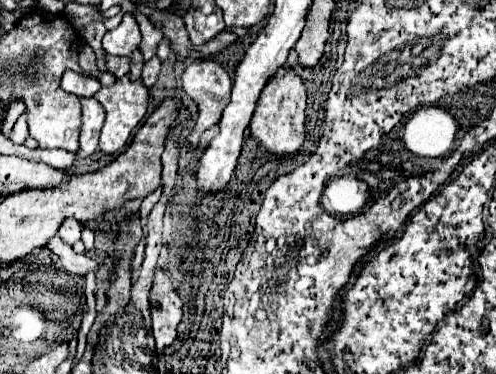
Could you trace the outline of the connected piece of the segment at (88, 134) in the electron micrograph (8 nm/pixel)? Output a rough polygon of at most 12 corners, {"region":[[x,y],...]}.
{"region":[[81,98],[83,126],[77,158],[97,150],[105,110],[95,98]]}

